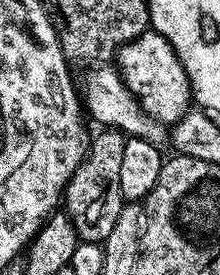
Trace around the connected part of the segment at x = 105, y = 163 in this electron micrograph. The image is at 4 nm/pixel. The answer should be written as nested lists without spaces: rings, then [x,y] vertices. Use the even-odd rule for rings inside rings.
[[[102,128],[101,133],[92,134],[85,150],[85,158],[79,163],[79,167],[71,175],[71,179],[65,185],[63,194],[63,209],[68,213],[71,223],[75,223],[75,231],[78,238],[85,243],[104,243],[111,231],[114,230],[119,218],[120,209],[126,204],[123,199],[123,191],[119,191],[119,170],[123,160],[123,147],[127,140],[126,134],[119,129]]]

